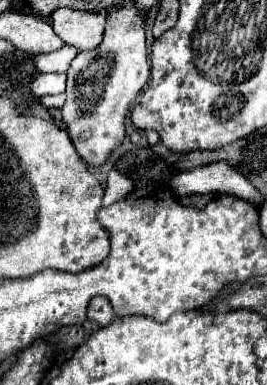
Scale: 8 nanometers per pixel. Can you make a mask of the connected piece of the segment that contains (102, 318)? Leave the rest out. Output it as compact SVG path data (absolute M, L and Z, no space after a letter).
M95 296L89 302L87 318L91 322L97 322L99 326L107 326L115 318L115 312L113 312L113 308L111 308L111 304L109 304L109 300L105 296Z

